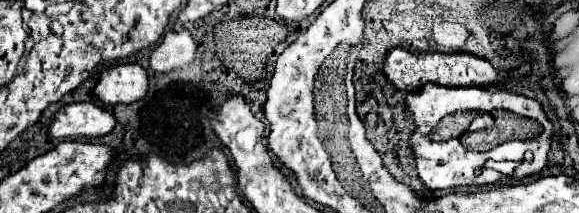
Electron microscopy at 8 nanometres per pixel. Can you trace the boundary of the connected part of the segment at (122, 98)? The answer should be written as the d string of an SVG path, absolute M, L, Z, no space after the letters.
M138 63L110 67L102 71L94 93L108 105L134 103L148 93L148 73Z

